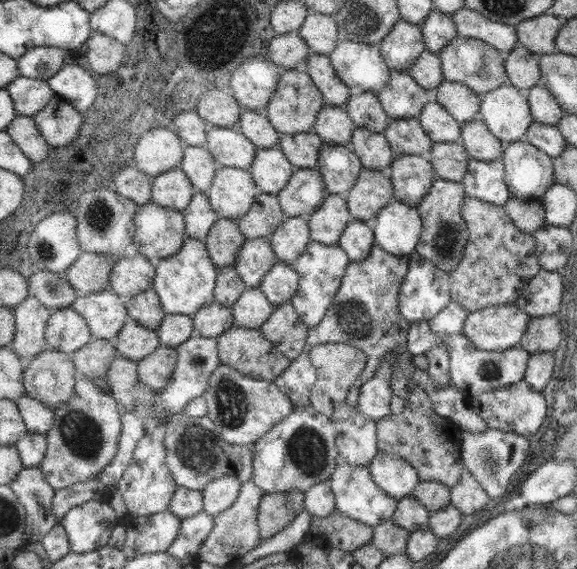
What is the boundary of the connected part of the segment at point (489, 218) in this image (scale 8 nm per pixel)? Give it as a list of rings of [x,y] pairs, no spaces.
[[[472,196],[463,198],[460,214],[466,225],[467,241],[460,262],[449,272],[450,302],[460,305],[468,313],[491,305],[514,304],[522,295],[526,281],[540,269],[533,237],[518,230],[502,206]]]

